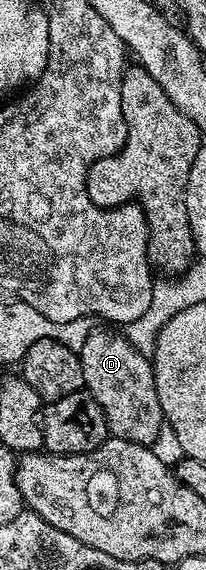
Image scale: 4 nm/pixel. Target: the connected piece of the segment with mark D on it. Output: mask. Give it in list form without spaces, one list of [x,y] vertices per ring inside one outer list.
[[[93,329],[78,352],[82,364],[84,389],[98,400],[98,408],[106,416],[111,437],[151,446],[166,424],[162,404],[158,404],[158,388],[154,388],[154,372],[149,355],[136,350],[123,333]]]

